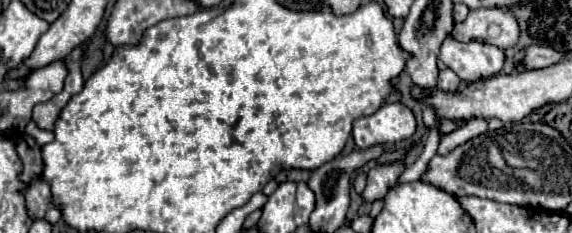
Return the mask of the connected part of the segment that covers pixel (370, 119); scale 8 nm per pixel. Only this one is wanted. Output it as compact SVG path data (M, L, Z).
M395 102L385 104L379 112L371 116L357 118L353 122L353 138L359 148L371 148L377 144L399 144L409 140L415 134L415 116L413 112Z

